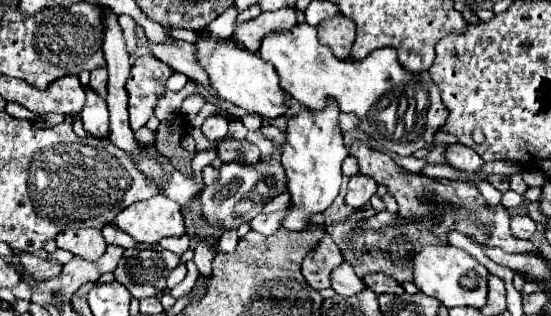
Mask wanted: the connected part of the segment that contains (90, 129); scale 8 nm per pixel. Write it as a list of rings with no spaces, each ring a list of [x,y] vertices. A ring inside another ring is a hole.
[[[90,84],[84,86],[84,92],[86,92],[86,104],[84,104],[82,114],[80,114],[84,130],[90,136],[104,138],[108,134],[108,126],[110,126],[110,112],[108,112],[106,98],[96,94]]]

